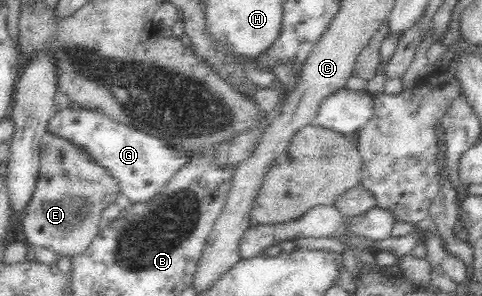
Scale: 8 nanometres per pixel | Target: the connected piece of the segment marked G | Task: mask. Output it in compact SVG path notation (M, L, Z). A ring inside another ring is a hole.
M87 107L77 109L59 109L47 121L47 134L65 139L65 142L73 143L85 152L95 165L103 167L113 179L118 182L120 191L123 192L131 203L147 201L157 193L177 171L189 163L189 155L183 152L177 152L169 148L168 143L153 137L153 135L141 131L133 126L127 126L116 123L113 118L99 111L90 111Z

